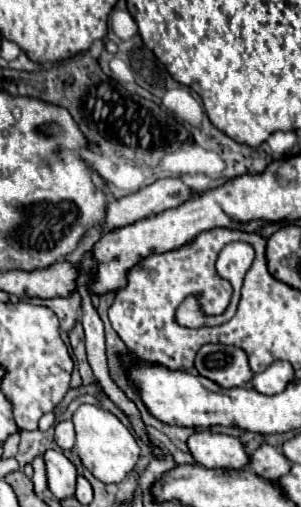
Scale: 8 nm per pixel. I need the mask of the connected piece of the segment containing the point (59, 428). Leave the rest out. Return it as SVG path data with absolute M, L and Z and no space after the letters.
M63 420L55 426L55 444L61 450L71 450L75 446L75 430L71 420Z

